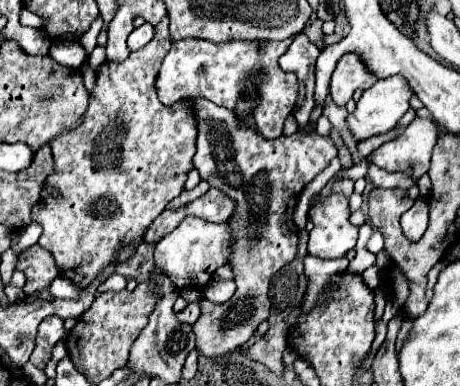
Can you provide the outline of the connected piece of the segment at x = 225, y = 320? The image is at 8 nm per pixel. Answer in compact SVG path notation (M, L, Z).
M193 96L185 100L185 104L189 104L197 122L197 152L193 156L193 166L203 180L237 202L237 210L227 220L233 238L229 266L235 274L237 290L225 304L201 298L201 318L193 324L197 350L205 356L217 356L247 344L257 326L269 318L271 278L297 254L299 238L293 222L297 198L301 190L329 166L339 150L331 138L307 132L267 140L245 126L233 110L217 106L201 96Z

